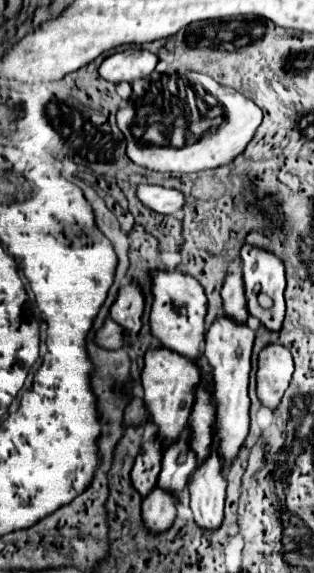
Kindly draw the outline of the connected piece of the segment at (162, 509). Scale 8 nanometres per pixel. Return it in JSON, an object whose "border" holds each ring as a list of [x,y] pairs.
{"border":[[[154,489],[144,501],[142,501],[142,521],[144,527],[152,535],[160,535],[172,527],[176,519],[176,507],[178,499],[162,489]]]}

